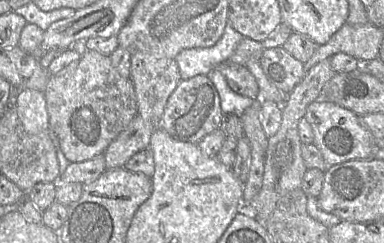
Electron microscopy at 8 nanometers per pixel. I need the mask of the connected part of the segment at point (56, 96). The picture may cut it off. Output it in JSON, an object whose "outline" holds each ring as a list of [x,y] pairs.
{"outline":[[[88,49],[77,61],[52,74],[44,94],[49,115],[49,131],[58,138],[58,147],[71,163],[83,162],[102,155],[138,114],[131,78],[121,76],[112,66],[110,56],[95,50]]]}

